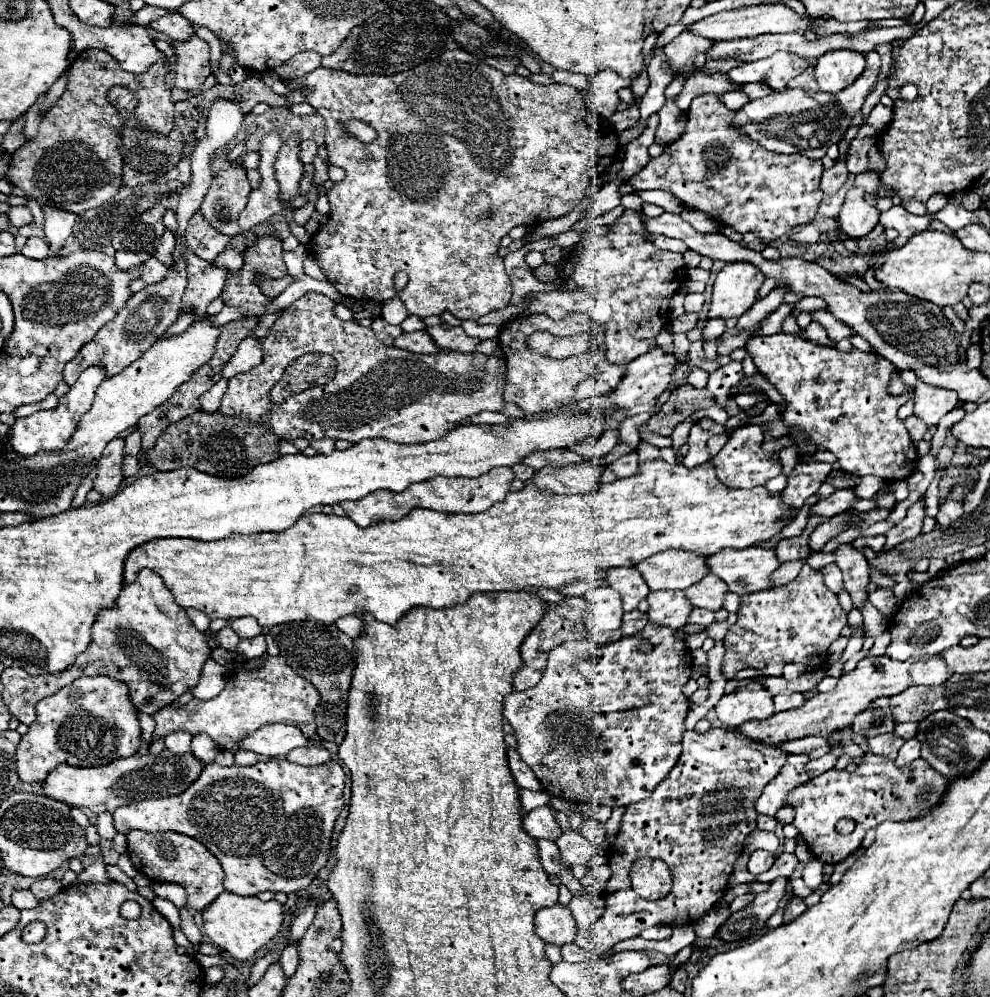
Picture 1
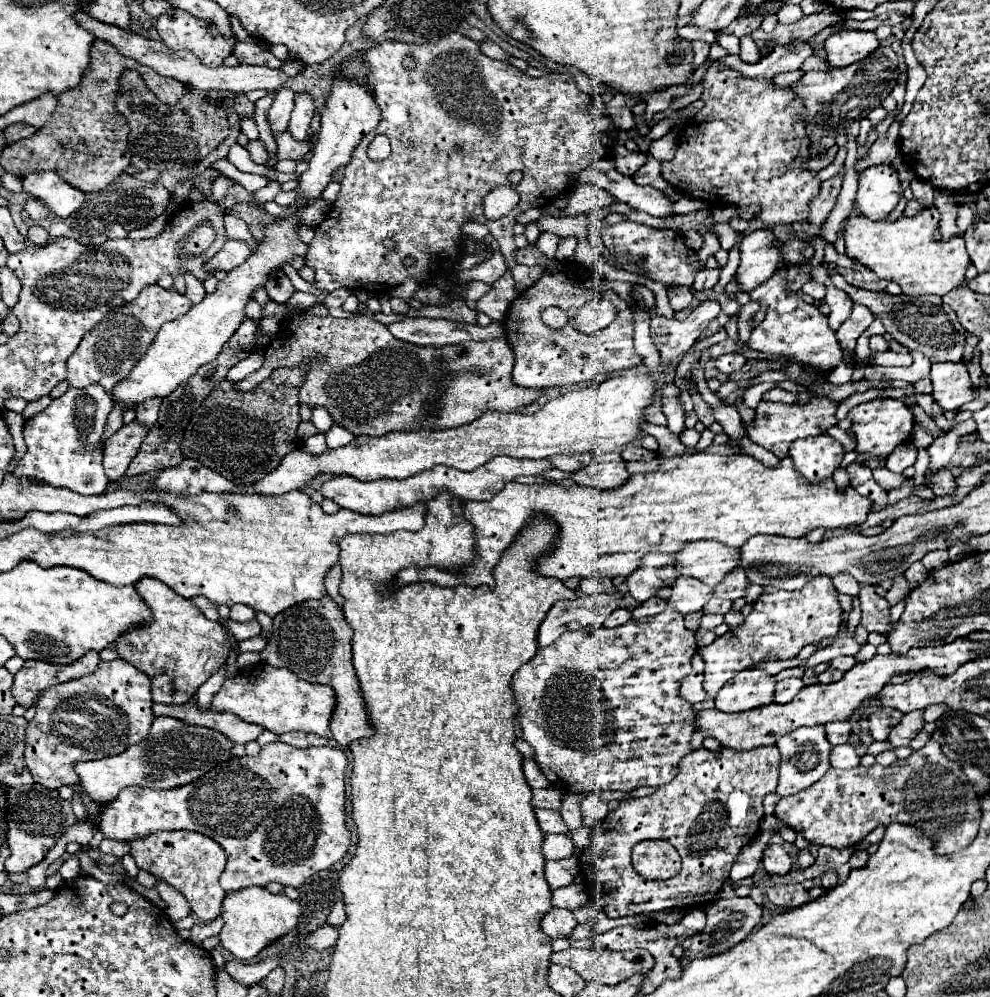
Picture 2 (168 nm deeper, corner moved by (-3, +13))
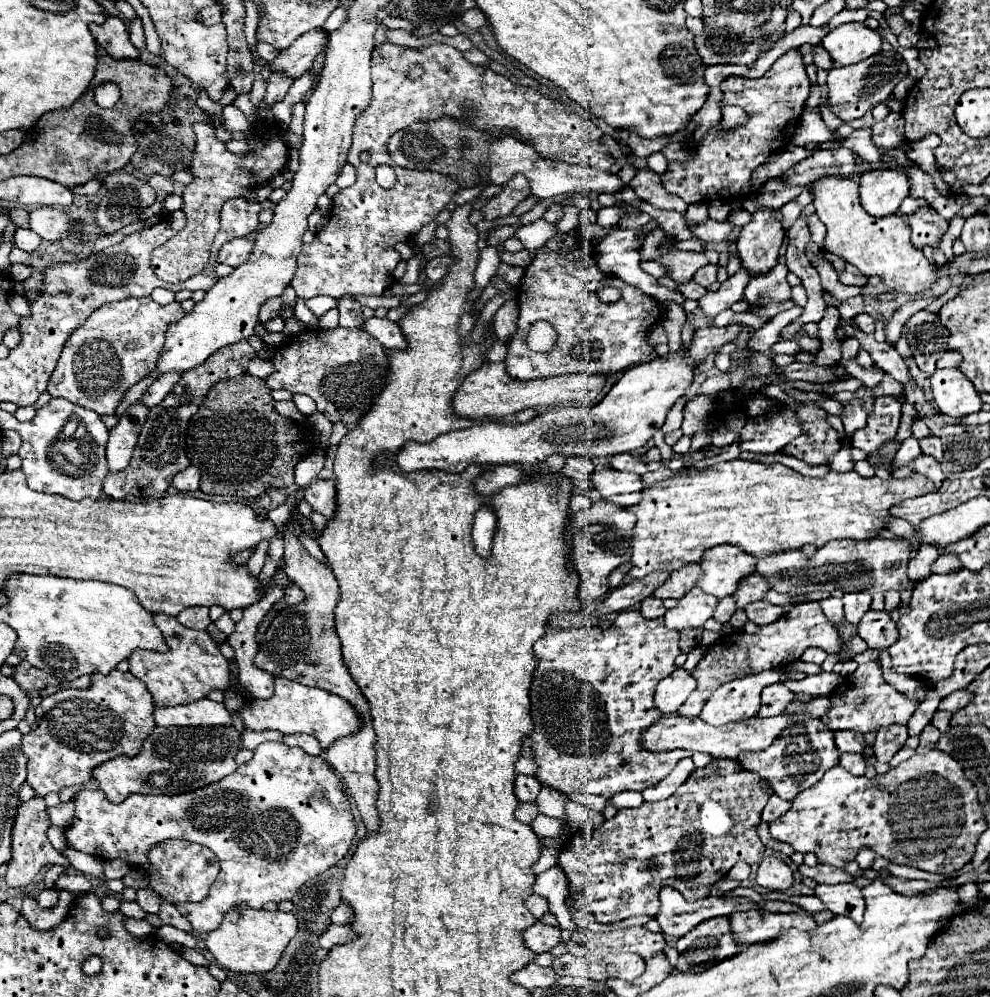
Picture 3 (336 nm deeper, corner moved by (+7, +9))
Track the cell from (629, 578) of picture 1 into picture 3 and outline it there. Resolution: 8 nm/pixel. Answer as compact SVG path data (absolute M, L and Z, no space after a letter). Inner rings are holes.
M696 564L692 566L686 566L682 570L676 570L672 572L672 576L654 592L656 598L682 598L692 586L696 586L698 582L698 574L702 572L702 568Z

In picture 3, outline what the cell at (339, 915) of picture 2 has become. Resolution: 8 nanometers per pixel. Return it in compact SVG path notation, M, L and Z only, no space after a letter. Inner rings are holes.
M340 904L332 912L332 924L348 924L352 916L354 916L354 910L350 910L350 906L346 906L346 904Z

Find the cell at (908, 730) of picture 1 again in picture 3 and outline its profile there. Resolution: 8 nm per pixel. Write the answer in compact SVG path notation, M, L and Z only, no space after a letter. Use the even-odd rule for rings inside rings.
M964 688L964 690L958 690L958 692L950 694L950 696L946 696L946 698L940 702L938 710L958 712L958 710L962 710L962 708L964 708L964 706L966 706L970 700L972 700L972 696L970 696L970 692Z

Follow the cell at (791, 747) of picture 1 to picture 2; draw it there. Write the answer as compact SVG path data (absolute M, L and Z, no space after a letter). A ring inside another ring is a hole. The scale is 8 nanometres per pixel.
M844 720L844 722L832 722L832 724L826 724L824 728L826 728L826 738L828 738L828 742L832 746L846 744L848 736L852 732L852 726L850 726L848 720Z

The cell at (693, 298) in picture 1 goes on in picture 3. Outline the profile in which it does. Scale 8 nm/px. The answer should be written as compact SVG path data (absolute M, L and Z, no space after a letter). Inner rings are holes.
M708 264L708 266L704 266L702 270L698 270L694 274L694 282L698 282L704 288L708 288L710 284L716 282L716 274L718 274L718 266L716 264Z

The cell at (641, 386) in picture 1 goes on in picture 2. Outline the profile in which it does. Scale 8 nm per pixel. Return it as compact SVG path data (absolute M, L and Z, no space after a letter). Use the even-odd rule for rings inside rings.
M706 300L698 308L690 312L686 320L666 320L650 310L650 338L660 352L660 360L664 366L676 366L680 358L692 348L702 330L708 326L712 318L720 314L720 304L716 300Z

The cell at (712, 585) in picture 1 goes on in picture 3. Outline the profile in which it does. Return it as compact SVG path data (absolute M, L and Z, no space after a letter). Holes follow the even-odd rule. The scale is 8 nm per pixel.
M752 574L752 576L748 576L748 578L740 584L740 588L738 588L738 592L736 592L734 596L736 596L736 600L738 600L738 606L744 608L744 606L750 604L750 602L764 600L766 594L768 594L768 590L772 590L770 582L766 582L766 578L762 578L762 574Z

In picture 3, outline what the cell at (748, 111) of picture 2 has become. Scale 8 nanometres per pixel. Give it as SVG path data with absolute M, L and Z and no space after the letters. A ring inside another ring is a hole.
M794 48L780 56L762 78L726 78L720 88L724 90L724 102L742 106L750 114L750 120L748 124L732 130L724 138L718 138L720 126L716 126L702 140L700 148L692 150L688 162L670 162L668 172L662 174L662 184L668 192L680 196L688 204L704 202L714 194L730 200L750 192L752 170L758 168L772 152L786 144L786 132L788 138L792 136L792 130L796 128L804 102L810 94L810 80L806 76L802 52Z

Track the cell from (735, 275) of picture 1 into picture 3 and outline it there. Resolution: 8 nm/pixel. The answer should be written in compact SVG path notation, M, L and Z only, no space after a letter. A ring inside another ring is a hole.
M760 208L752 214L752 220L740 230L738 254L742 266L750 270L752 276L766 274L778 264L778 250L786 230L782 226L780 210Z

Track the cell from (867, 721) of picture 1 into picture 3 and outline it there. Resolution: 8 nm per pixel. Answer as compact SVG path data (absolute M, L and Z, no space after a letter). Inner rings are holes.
M888 726L876 732L876 742L874 742L874 752L880 762L890 762L892 756L904 746L908 738L908 728L906 726Z

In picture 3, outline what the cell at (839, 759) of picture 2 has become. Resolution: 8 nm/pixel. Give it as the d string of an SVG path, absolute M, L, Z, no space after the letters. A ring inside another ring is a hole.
M842 754L840 766L854 776L862 776L866 772L866 760L862 754Z

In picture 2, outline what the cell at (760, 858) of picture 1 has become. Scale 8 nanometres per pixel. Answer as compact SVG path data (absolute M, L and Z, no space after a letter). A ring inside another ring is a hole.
M768 844L764 848L762 866L766 868L768 874L786 874L792 868L792 858L780 844Z

